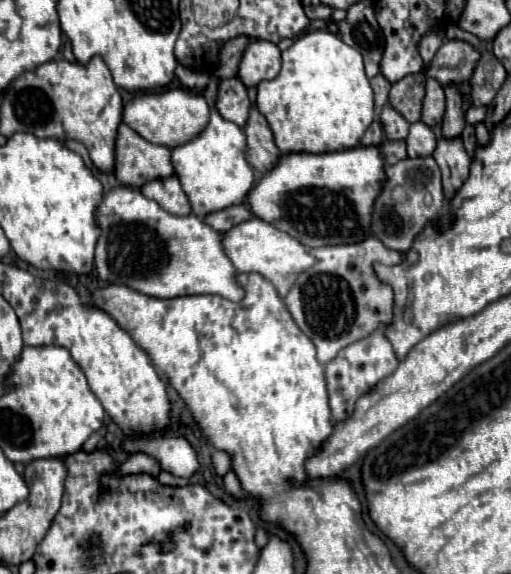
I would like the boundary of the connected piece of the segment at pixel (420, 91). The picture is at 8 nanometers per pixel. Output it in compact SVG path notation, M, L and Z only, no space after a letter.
M408 74L402 80L394 82L390 88L390 106L396 108L408 122L420 120L422 96L424 96L424 74Z

